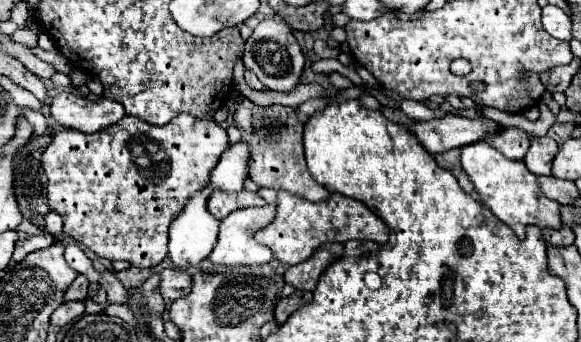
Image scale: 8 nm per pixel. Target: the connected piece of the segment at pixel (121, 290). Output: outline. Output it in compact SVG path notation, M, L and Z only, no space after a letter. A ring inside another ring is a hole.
M99 260L92 261L94 268L100 273L100 286L107 293L107 301L110 304L124 304L128 299L128 292L121 282L114 277Z

